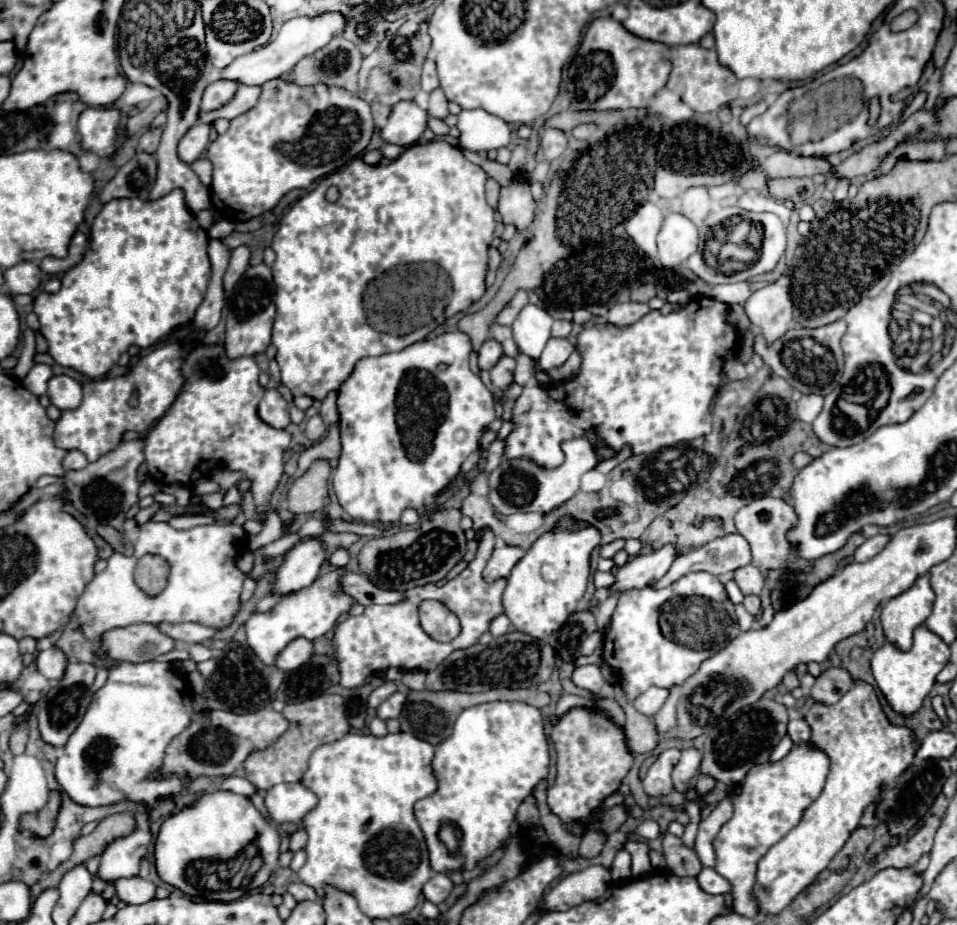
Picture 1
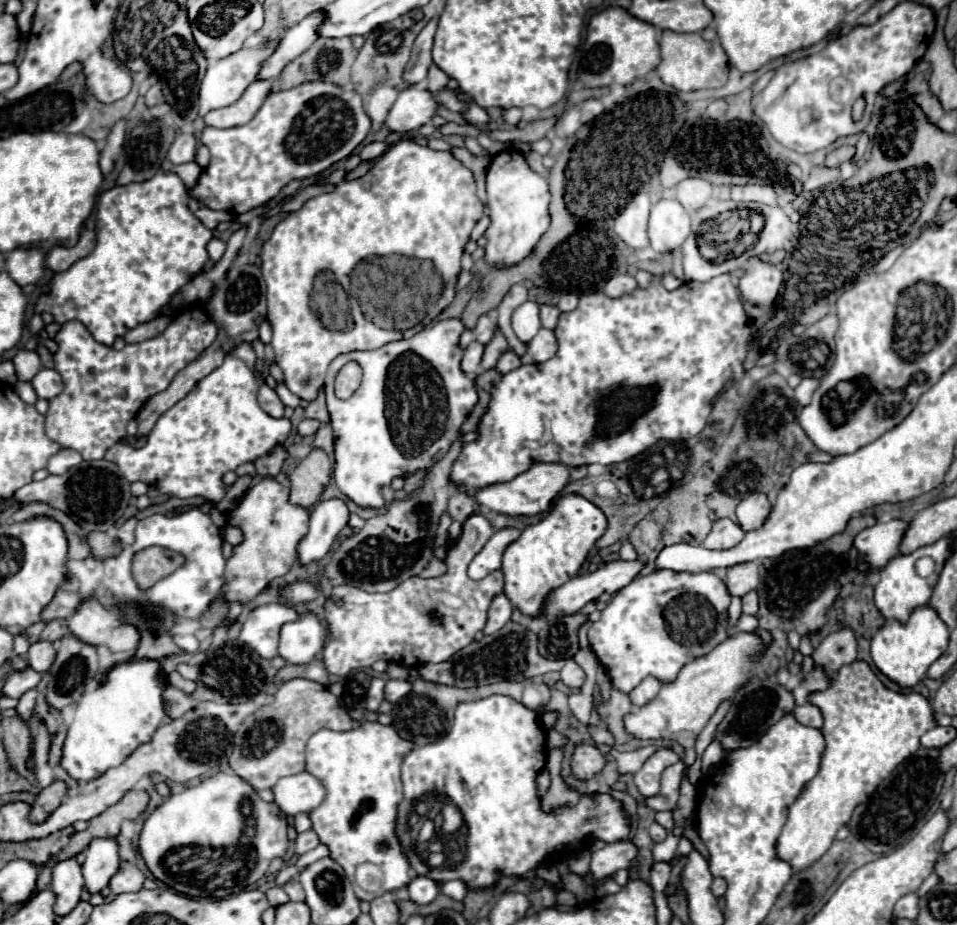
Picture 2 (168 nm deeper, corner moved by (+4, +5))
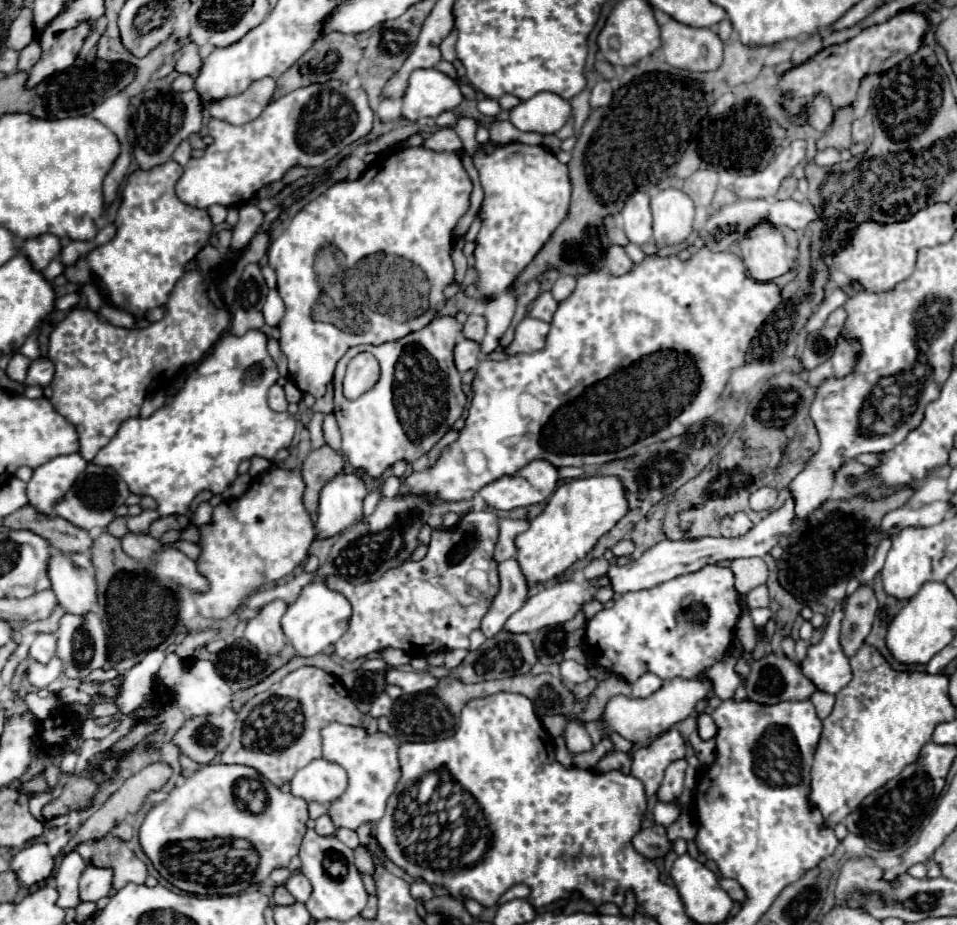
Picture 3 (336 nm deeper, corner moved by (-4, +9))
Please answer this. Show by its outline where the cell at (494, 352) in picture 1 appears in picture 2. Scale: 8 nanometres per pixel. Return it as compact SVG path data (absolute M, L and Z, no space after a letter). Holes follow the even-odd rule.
M473 341L473 343L465 349L461 367L463 367L463 371L465 371L467 375L473 375L473 373L477 373L477 371L479 371L483 351L485 351L485 345L481 345L481 343L477 343L477 341Z

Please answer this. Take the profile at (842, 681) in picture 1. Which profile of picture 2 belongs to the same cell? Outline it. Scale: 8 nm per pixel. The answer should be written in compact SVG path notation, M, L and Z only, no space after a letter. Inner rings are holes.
M841 629L831 633L821 641L821 645L813 651L813 661L829 679L835 679L837 671L843 665L853 663L857 657L857 641L851 629Z

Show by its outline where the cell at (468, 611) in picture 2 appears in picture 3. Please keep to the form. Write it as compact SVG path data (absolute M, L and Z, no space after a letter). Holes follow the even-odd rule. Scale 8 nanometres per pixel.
M469 511L451 529L435 529L427 553L421 561L405 561L403 565L389 569L375 581L369 583L349 583L337 575L327 577L327 585L333 591L341 591L353 605L353 617L345 635L335 643L335 655L355 661L373 651L383 651L387 647L403 649L411 657L427 657L429 653L441 649L469 649L469 633L479 629L483 615L487 613L493 597L499 591L497 561L493 559L493 549L499 537L497 515L493 511ZM465 545L471 545L465 555Z

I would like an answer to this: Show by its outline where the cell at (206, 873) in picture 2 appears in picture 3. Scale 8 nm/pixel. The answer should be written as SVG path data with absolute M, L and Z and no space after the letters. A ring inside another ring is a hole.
M223 763L203 765L191 777L187 777L183 785L173 787L167 801L155 805L147 813L139 831L141 849L161 877L177 889L195 895L233 895L251 885L259 885L273 869L287 867L297 855L301 839L307 831L307 801L291 793L283 793L271 781L265 781L269 795L265 811L259 815L241 811L237 809L233 795L233 785L241 777L255 777L263 781L259 771L253 767ZM213 837L241 837L249 843L245 843L249 849L235 849L233 845L227 845L227 851L203 851L203 839L213 841Z

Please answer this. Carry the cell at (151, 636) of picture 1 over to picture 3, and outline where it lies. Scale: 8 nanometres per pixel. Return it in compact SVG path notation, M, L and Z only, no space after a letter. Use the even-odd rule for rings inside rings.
M57 551L47 559L47 575L51 579L51 589L65 611L73 615L85 615L85 611L91 611L91 605L97 599L93 575Z

